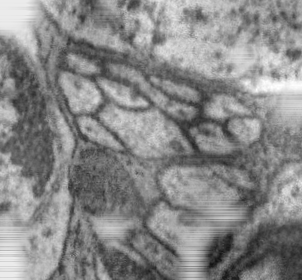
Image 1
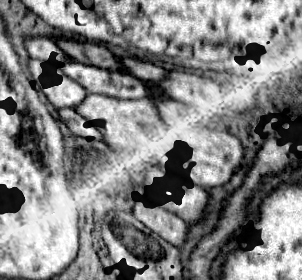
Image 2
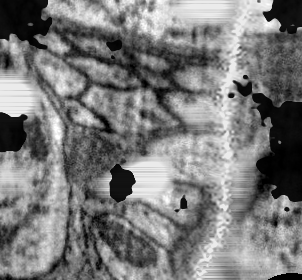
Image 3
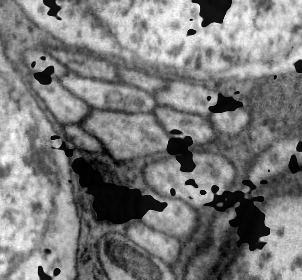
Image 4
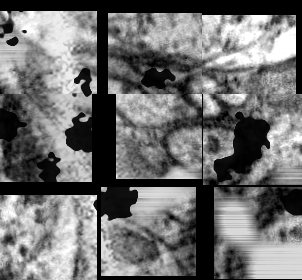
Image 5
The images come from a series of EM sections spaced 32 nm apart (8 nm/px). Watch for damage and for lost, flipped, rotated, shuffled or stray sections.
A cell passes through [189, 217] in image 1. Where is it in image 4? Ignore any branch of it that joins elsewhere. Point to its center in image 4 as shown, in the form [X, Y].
[170, 216]

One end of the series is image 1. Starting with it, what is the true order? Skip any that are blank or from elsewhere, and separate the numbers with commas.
1, 5, 3, 2, 4

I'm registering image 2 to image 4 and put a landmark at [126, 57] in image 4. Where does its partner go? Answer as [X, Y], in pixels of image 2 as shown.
[120, 42]

